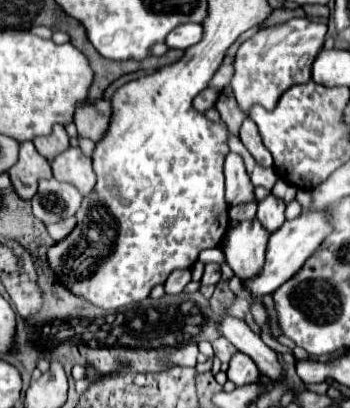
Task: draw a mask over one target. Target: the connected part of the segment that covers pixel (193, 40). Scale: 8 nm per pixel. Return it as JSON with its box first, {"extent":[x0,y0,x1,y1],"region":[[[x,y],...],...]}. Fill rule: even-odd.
{"extent":[165,24,203,50],"region":[[[183,24],[183,26],[175,28],[175,32],[169,32],[165,44],[169,48],[185,50],[185,48],[197,44],[201,38],[203,38],[203,28],[199,24]]]}

